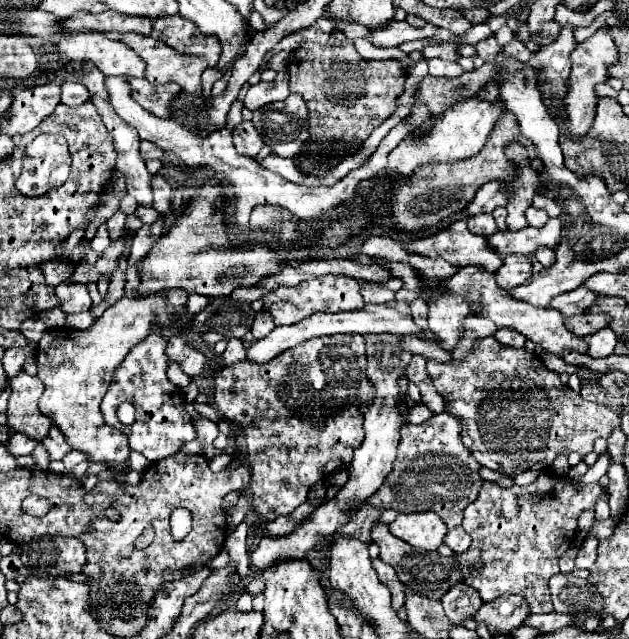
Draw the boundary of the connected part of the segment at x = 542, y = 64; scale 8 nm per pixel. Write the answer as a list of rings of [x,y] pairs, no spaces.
[[[564,26],[554,42],[550,42],[548,46],[542,46],[526,62],[534,70],[538,70],[538,68],[542,70],[542,76],[538,78],[540,90],[542,90],[546,106],[552,108],[556,112],[556,116],[560,116],[562,98],[566,94],[566,80],[570,74],[568,56],[574,48],[576,48],[574,26]]]

